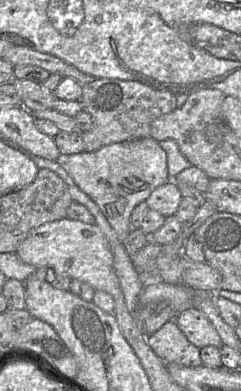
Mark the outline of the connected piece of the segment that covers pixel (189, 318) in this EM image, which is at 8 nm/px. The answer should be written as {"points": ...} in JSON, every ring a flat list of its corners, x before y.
{"points":[[195,307,177,313,174,318,177,326,196,347,216,346,223,343,209,319]]}

